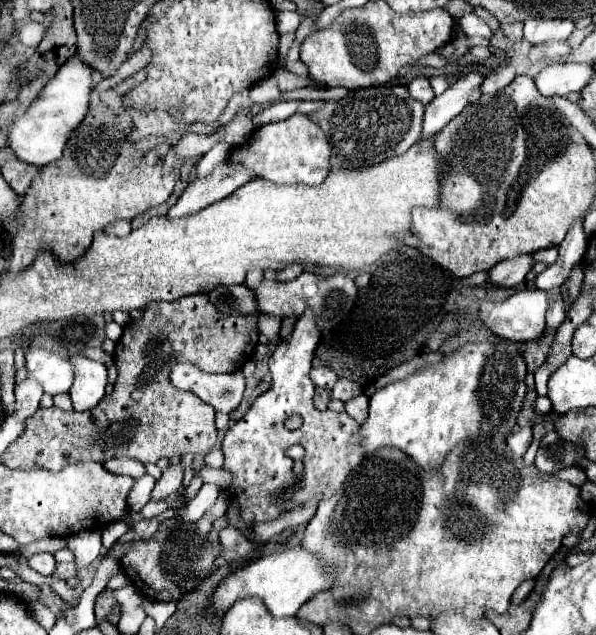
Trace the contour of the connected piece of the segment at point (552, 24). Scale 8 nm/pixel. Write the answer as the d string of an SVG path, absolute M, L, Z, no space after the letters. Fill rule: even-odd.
M526 19L524 39L530 43L546 43L556 39L568 39L574 31L574 21L570 19Z

